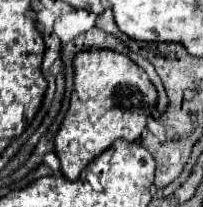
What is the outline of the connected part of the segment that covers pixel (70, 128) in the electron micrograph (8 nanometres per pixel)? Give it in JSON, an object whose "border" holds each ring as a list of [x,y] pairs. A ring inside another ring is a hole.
{"border":[[[89,49],[77,53],[73,59],[71,103],[55,135],[55,155],[61,161],[61,173],[67,179],[77,179],[87,163],[103,153],[103,149],[107,149],[115,139],[139,139],[155,105],[155,87],[147,73],[127,55],[111,49]]]}

